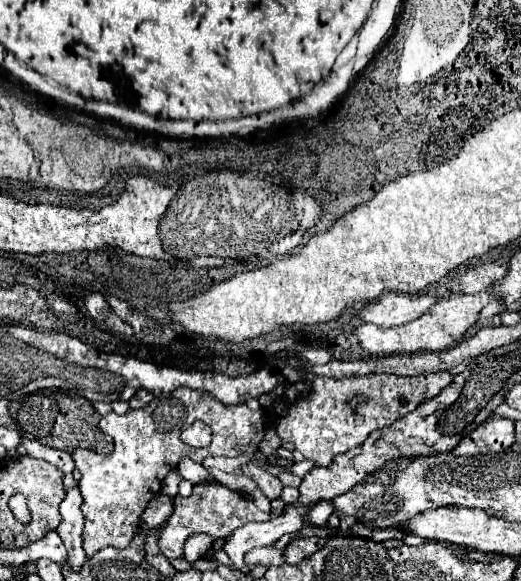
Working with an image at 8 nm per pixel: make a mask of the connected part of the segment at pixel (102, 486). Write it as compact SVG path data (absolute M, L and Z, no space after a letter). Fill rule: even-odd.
M179 386L171 394L157 394L145 408L129 408L123 416L109 412L101 418L101 430L115 440L109 454L95 454L81 448L71 452L71 458L81 472L81 510L85 514L83 548L87 556L93 556L107 546L129 546L141 510L145 510L147 502L161 490L159 476L173 470L183 456L201 462L207 456L239 456L247 452L249 446L257 448L265 436L265 414L263 410L251 410L247 404L225 406L209 392ZM197 418L207 418L207 426L213 430L213 444L207 448L191 448L179 438L187 424L193 424Z

